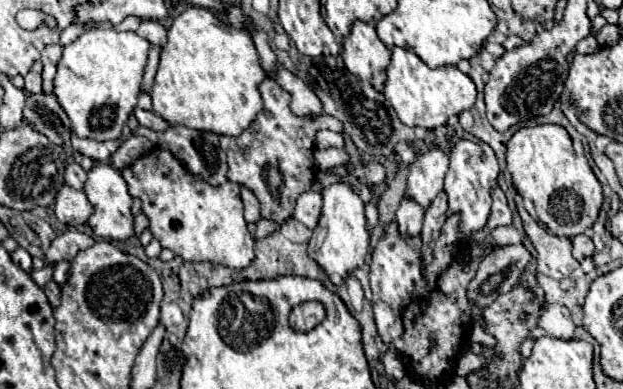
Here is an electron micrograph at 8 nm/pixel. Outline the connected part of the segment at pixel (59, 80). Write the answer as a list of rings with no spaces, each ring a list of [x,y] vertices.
[[[101,26],[83,32],[75,42],[63,46],[63,54],[57,64],[57,76],[55,76],[55,96],[61,108],[67,112],[71,128],[77,136],[95,140],[117,140],[121,136],[129,114],[137,106],[139,84],[147,64],[149,48],[151,44],[145,38],[137,36],[135,32],[117,32],[115,28],[101,28]]]

